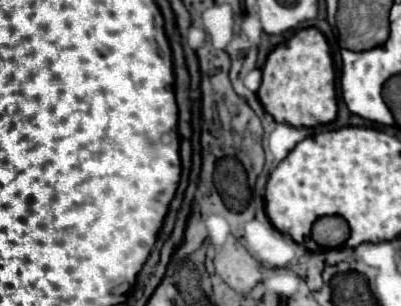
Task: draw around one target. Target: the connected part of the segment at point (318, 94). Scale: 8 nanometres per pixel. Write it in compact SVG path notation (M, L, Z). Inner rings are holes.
M315 27L301 29L289 41L277 45L269 53L261 71L263 79L257 97L265 111L277 123L287 123L293 127L313 127L321 123L331 123L337 117L335 71L331 51L323 33Z

